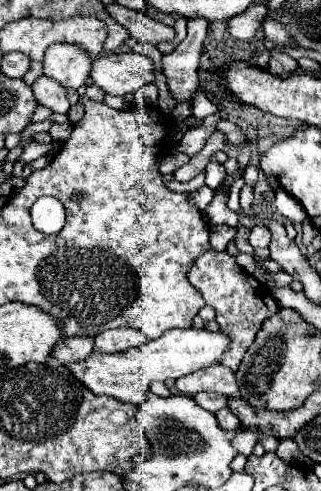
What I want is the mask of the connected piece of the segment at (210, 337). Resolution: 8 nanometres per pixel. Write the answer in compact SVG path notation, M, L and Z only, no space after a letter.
M193 327L191 329L173 329L173 331L167 331L165 335L161 335L161 339L145 341L141 347L123 351L123 353L115 353L115 355L105 355L105 353L93 351L87 359L69 363L65 367L95 395L115 397L123 403L133 403L139 407L153 381L179 379L181 375L187 375L201 367L219 363L227 345L229 345L229 337L223 335L221 331L211 333L207 329L199 331Z

